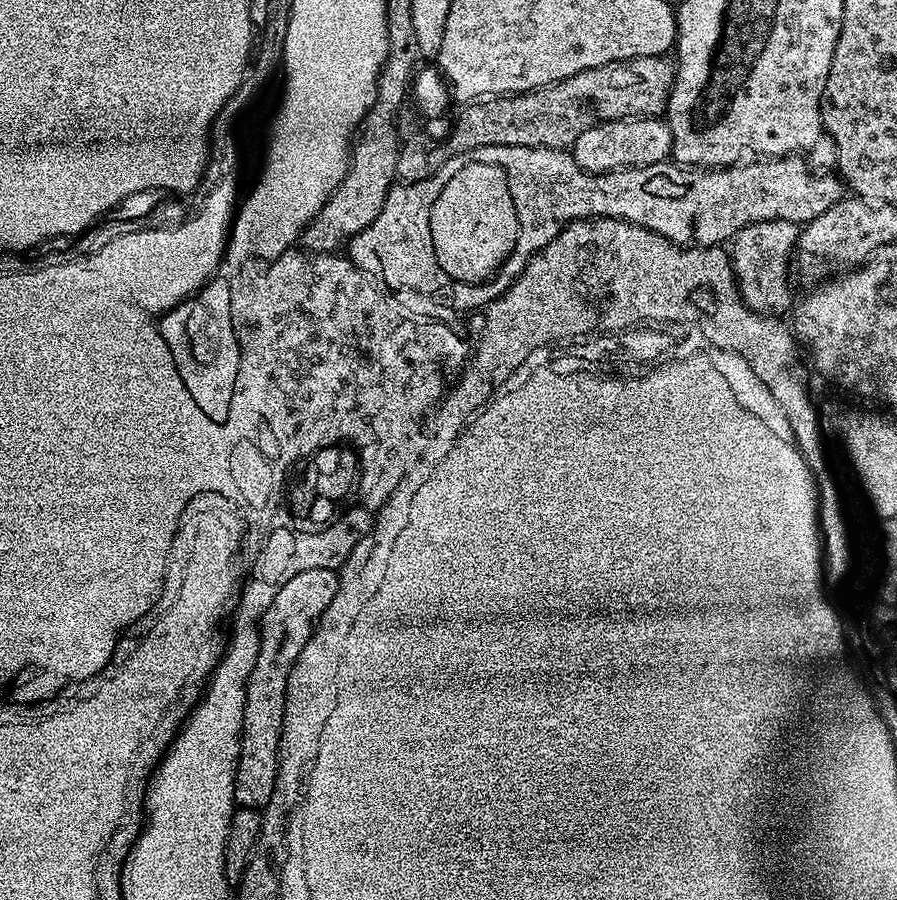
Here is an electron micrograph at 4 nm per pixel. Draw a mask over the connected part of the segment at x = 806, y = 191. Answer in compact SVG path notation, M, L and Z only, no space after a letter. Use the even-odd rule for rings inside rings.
M486 146L474 153L463 152L452 156L441 168L421 176L418 180L393 183L386 194L386 202L382 202L382 210L378 210L378 218L374 218L370 226L357 233L346 245L346 255L352 265L366 279L371 280L383 295L393 300L413 318L423 318L428 322L452 322L459 312L472 312L476 307L479 309L487 306L494 299L494 288L480 288L476 284L462 284L458 287L450 274L442 270L438 244L430 234L430 210L434 210L434 202L438 194L442 194L442 186L446 186L453 174L462 170L462 166L466 166L466 162L471 160L508 164L506 174L512 176L510 186L516 198L516 213L522 222L519 239L528 256L543 250L566 225L573 224L576 220L609 216L649 228L651 232L656 232L672 244L710 248L731 241L746 225L754 222L785 220L798 226L809 224L811 220L818 218L818 214L826 214L830 206L834 206L846 196L846 188L839 175L817 174L810 167L809 161L800 154L783 158L756 158L751 162L741 162L726 168L694 168L665 162L641 168L620 168L617 172L589 174L580 169L578 162L574 162L571 151L562 148ZM532 216L540 216L540 224L535 224Z

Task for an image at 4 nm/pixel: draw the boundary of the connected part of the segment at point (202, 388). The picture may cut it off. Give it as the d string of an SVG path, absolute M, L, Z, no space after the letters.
M213 277L195 295L169 309L159 319L158 332L171 350L188 396L202 413L222 420L239 366L239 346L230 318L230 287L220 277Z

